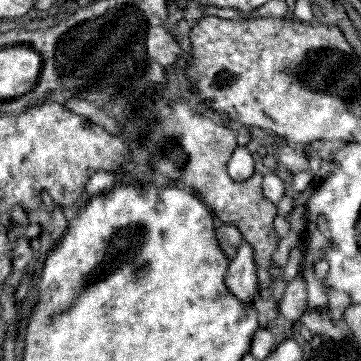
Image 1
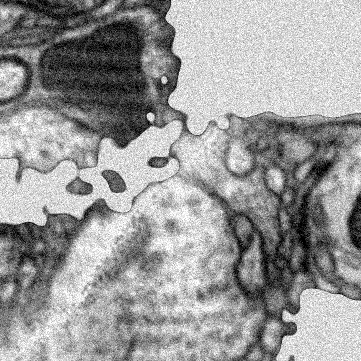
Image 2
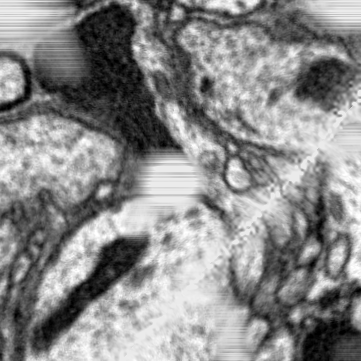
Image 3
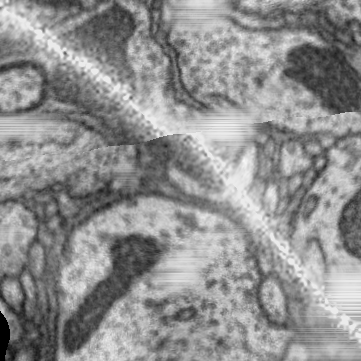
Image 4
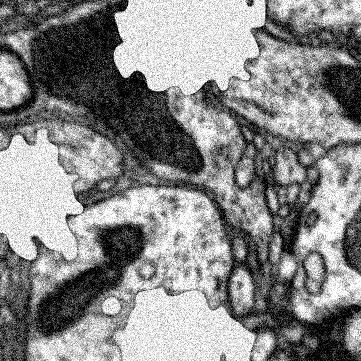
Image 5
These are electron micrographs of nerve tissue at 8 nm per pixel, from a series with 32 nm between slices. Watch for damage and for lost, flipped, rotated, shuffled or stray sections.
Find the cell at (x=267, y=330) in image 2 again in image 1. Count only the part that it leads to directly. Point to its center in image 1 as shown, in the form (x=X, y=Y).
(x=262, y=343)

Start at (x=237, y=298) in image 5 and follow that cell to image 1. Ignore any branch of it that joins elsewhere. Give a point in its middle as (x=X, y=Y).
(x=241, y=279)

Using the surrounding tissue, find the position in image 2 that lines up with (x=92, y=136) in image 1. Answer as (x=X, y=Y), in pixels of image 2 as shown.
(x=90, y=140)

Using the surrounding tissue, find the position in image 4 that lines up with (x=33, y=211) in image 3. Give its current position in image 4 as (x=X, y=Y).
(x=43, y=200)

